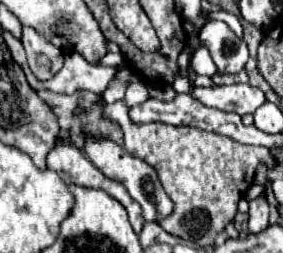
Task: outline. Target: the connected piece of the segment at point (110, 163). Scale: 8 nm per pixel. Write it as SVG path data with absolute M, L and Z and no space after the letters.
M83 129L83 153L87 155L87 159L109 179L113 181L119 181L125 185L125 189L129 191L129 195L141 205L143 209L143 217L145 221L157 221L161 217L167 217L173 209L173 203L171 199L167 197L167 193L163 191L161 183L159 183L159 177L155 173L155 169L145 163L143 159L131 155L125 151L125 147L117 145L115 141L111 141L109 137L105 135L95 135L95 133L89 133L87 129Z

